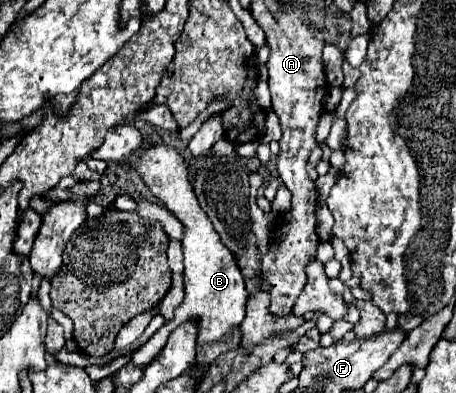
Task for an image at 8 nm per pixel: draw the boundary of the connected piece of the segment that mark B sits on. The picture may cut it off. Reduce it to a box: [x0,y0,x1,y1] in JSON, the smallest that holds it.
[129,143,249,366]

